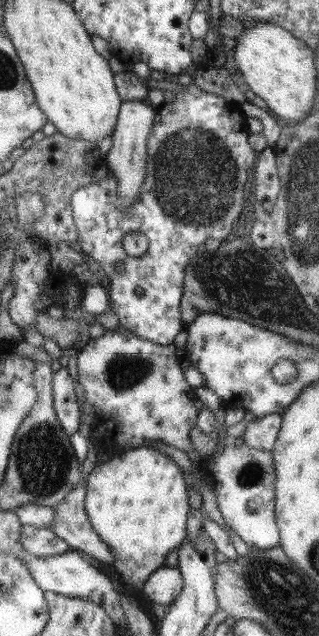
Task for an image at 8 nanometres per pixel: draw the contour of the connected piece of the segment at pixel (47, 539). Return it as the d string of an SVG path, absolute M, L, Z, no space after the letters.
M22 525L19 541L28 554L35 557L59 555L69 550L66 542L59 539L50 530Z

